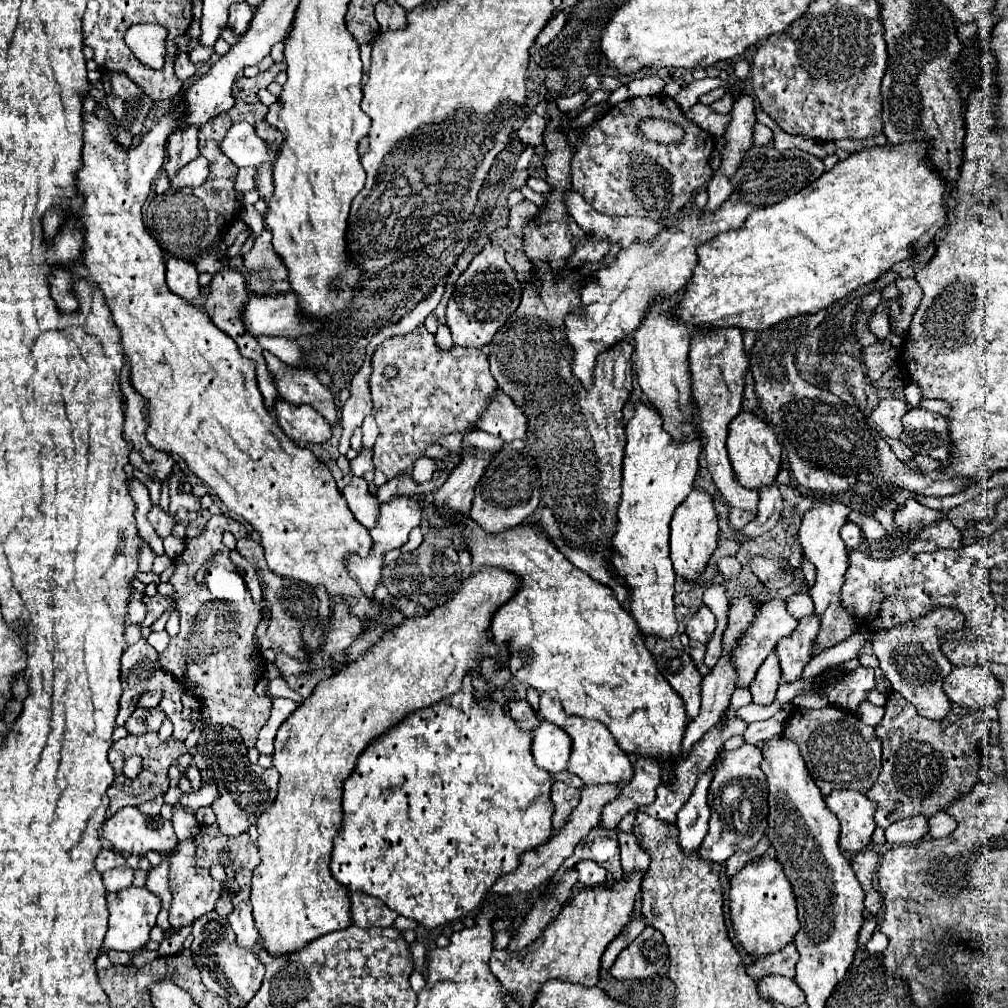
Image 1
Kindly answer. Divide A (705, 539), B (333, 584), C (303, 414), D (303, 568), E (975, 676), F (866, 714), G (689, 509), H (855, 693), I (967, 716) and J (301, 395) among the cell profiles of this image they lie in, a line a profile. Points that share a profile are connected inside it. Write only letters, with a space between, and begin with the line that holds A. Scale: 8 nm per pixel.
A G
B D
C
E
F
H
I
J

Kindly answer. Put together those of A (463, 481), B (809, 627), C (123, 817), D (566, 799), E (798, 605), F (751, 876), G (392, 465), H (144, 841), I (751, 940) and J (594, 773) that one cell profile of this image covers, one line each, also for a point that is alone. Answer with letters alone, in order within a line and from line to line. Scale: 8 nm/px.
A
B
C H
D
E
F I
G
J

